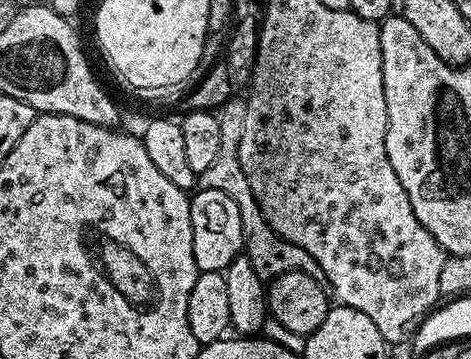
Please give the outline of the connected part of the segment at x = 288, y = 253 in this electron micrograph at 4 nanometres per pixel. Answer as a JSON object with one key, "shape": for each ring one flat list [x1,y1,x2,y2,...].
{"shape":[[238,93,231,94,231,97,218,110,219,154,216,155,215,162,207,170,197,174,197,188,222,191,236,203,240,210,241,227,244,229,244,255,252,263,252,268,256,271,258,278,264,283,275,281,280,275,292,271,300,271,304,275,312,275,312,279,325,282,326,276,320,263,316,263,316,259,312,259,312,255,308,255,308,251,304,251,304,247,296,247,296,243,288,243,288,239,284,239,280,235,276,235,276,231,272,231,271,225,267,223,263,212,260,211,256,197,252,194,247,176,244,175,244,169,240,166,239,161,240,138,244,131,246,114,246,97]]}

